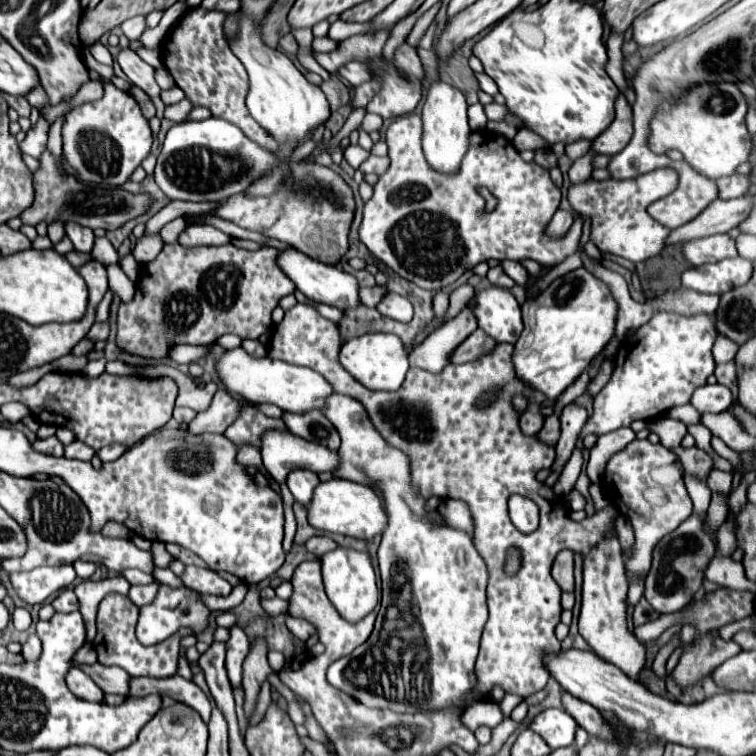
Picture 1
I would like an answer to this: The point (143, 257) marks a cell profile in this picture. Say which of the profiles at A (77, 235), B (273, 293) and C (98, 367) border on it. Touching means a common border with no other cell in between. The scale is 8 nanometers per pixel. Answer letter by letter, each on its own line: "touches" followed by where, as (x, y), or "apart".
A: apart
B: touches (155, 257)
C: apart

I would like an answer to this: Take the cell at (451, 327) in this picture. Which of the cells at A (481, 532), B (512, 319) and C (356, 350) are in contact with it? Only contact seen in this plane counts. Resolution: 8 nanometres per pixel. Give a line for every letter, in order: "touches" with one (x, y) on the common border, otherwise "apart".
A: touches (428, 370)
B: touches (474, 314)
C: touches (407, 359)

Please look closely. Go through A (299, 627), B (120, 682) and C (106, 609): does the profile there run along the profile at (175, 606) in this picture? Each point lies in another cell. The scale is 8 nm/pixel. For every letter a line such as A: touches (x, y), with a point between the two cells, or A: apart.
A: apart
B: apart
C: touches (163, 639)

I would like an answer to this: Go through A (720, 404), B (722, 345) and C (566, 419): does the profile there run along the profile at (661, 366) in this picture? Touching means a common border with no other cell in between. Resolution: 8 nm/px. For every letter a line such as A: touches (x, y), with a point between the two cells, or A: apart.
A: touches (696, 389)
B: touches (711, 349)
C: touches (583, 425)

